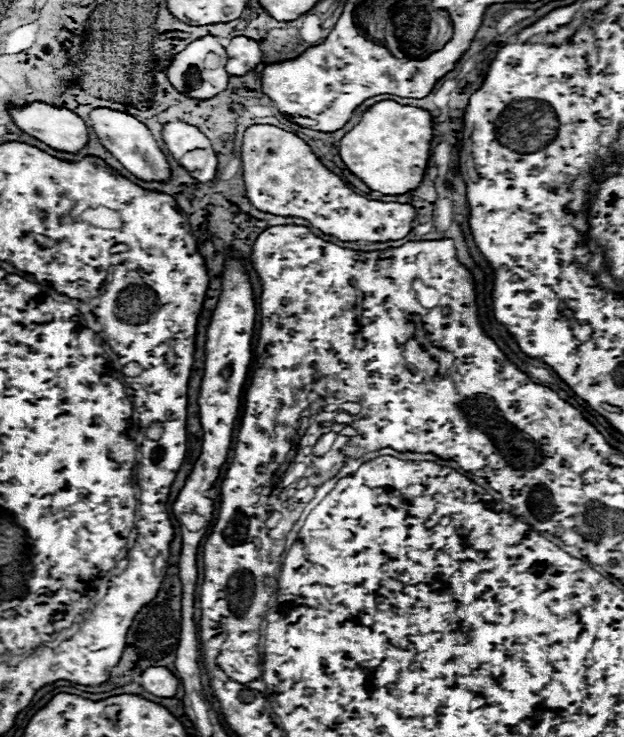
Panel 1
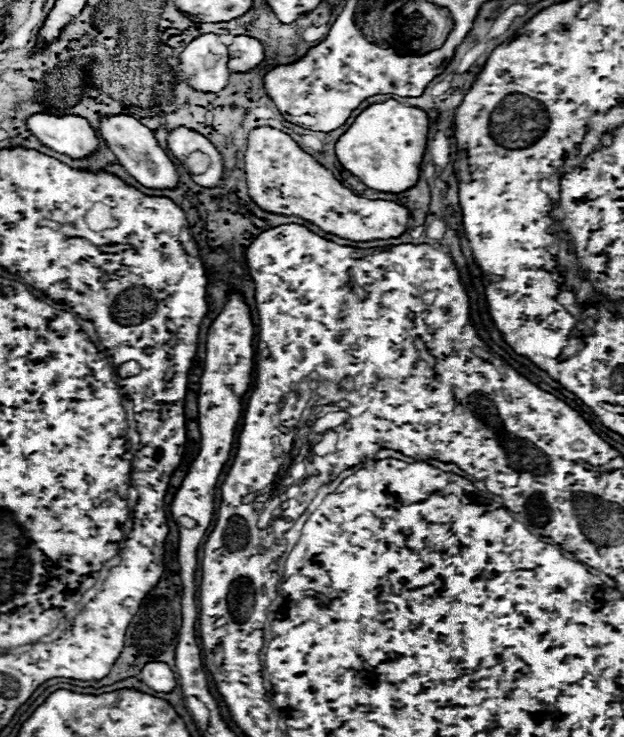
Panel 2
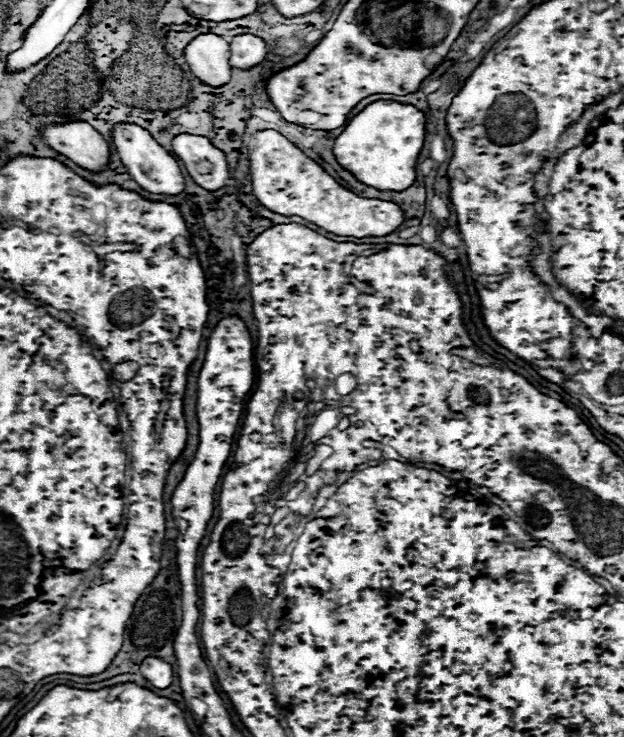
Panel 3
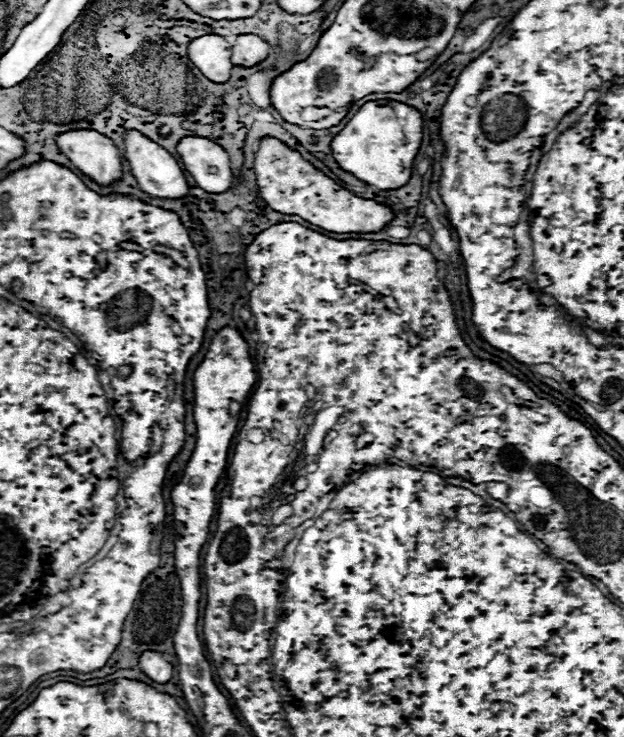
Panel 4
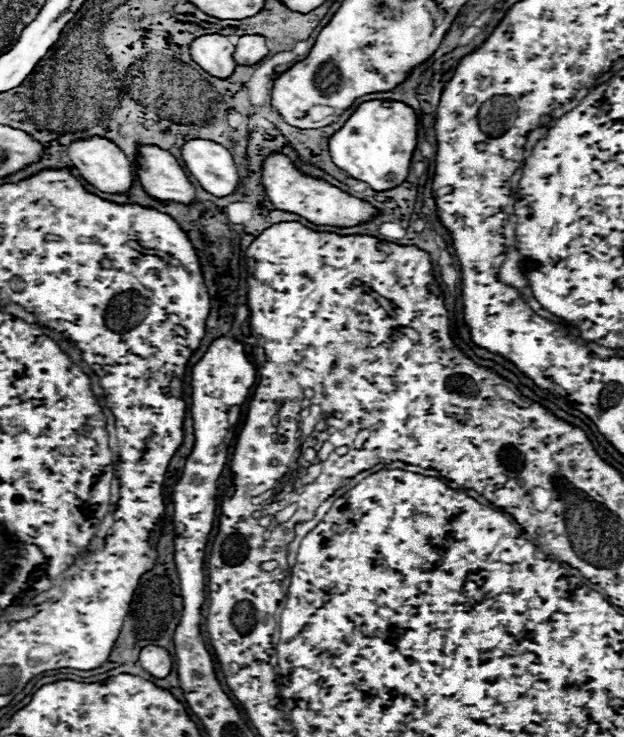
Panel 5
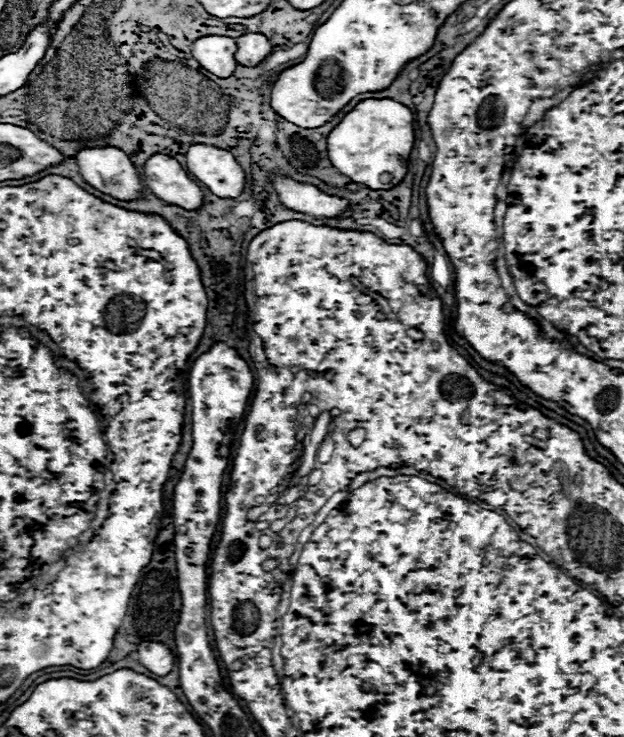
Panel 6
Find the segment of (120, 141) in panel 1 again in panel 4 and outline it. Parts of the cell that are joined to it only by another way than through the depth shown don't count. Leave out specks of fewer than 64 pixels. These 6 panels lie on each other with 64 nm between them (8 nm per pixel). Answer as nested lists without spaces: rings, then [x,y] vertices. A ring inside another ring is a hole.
[[[138,130],[124,132],[124,158],[130,164],[132,176],[144,192],[160,198],[184,198],[188,194],[188,182],[178,160],[150,138],[144,138],[144,134],[140,134]]]

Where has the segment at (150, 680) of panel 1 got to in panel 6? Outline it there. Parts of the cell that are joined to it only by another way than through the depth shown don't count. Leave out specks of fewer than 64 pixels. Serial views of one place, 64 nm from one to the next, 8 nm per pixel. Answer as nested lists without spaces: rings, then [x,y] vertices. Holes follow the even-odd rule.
[[[142,642],[138,646],[138,662],[158,674],[158,676],[166,676],[170,670],[172,670],[172,664],[174,664],[174,656],[172,652],[160,644],[160,642]]]

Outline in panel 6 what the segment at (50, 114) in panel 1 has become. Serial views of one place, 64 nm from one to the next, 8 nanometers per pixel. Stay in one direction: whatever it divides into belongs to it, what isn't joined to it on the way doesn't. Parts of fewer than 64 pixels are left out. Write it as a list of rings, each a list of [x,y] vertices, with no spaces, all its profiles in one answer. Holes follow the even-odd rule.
[[[114,146],[82,148],[74,156],[82,178],[96,190],[118,200],[134,200],[142,192],[142,180],[132,160]]]

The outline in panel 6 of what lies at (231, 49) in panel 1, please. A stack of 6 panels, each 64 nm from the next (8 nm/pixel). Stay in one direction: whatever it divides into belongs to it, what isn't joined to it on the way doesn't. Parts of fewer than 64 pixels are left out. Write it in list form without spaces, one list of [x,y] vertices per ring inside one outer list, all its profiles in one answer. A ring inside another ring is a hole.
[[[244,34],[236,38],[236,62],[242,66],[256,66],[260,64],[270,52],[270,40],[264,34]]]

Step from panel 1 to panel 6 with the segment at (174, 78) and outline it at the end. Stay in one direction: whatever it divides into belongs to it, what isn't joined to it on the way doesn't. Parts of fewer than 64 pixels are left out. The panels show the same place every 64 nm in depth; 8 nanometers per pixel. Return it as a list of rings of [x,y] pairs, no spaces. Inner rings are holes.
[[[202,36],[192,44],[192,58],[218,78],[228,78],[236,70],[236,42],[230,36]]]

